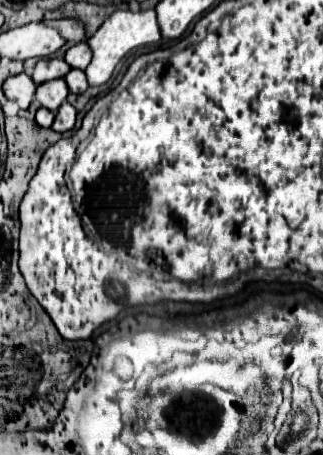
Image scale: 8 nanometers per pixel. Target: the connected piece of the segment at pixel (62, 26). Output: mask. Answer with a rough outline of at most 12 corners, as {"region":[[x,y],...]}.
{"region":[[45,20],[59,28],[67,42],[83,42],[85,28],[79,20]]}

